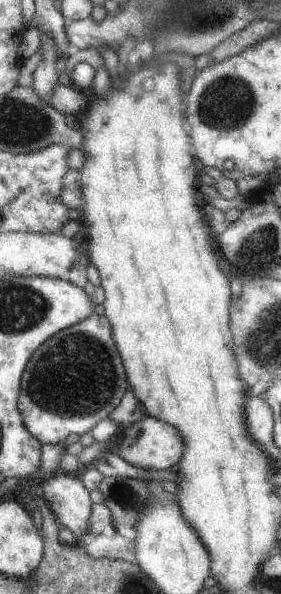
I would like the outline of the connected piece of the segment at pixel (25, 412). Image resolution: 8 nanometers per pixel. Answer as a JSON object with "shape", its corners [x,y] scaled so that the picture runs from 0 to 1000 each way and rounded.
{"shape":[[[331,527],[317,535],[171,569],[89,616],[68,653],[60,687],[75,694],[89,721],[146,747],[210,749],[253,731],[288,734],[317,729],[359,707],[374,707],[423,684],[452,653],[463,657],[445,616],[402,576],[395,549],[377,532]]]}

